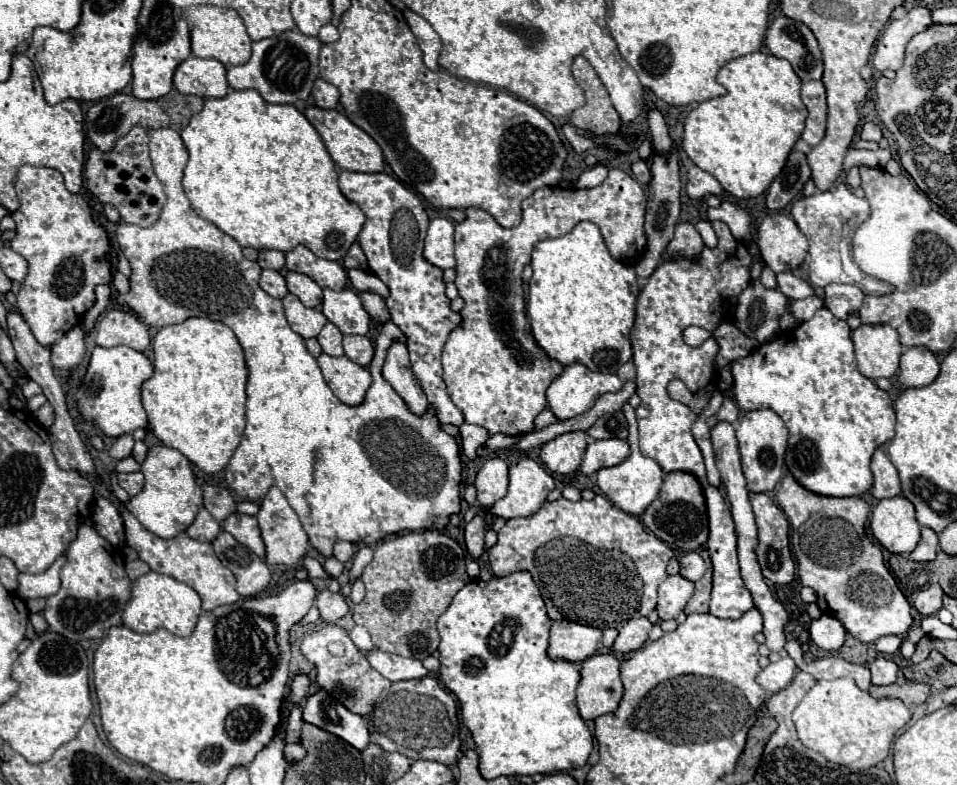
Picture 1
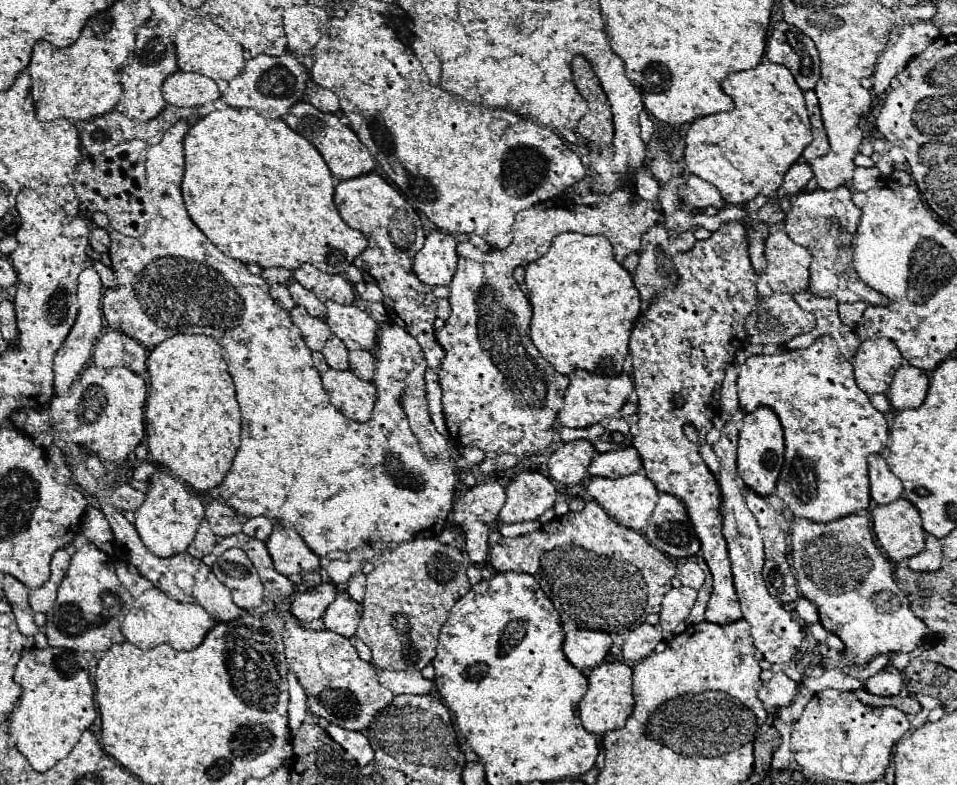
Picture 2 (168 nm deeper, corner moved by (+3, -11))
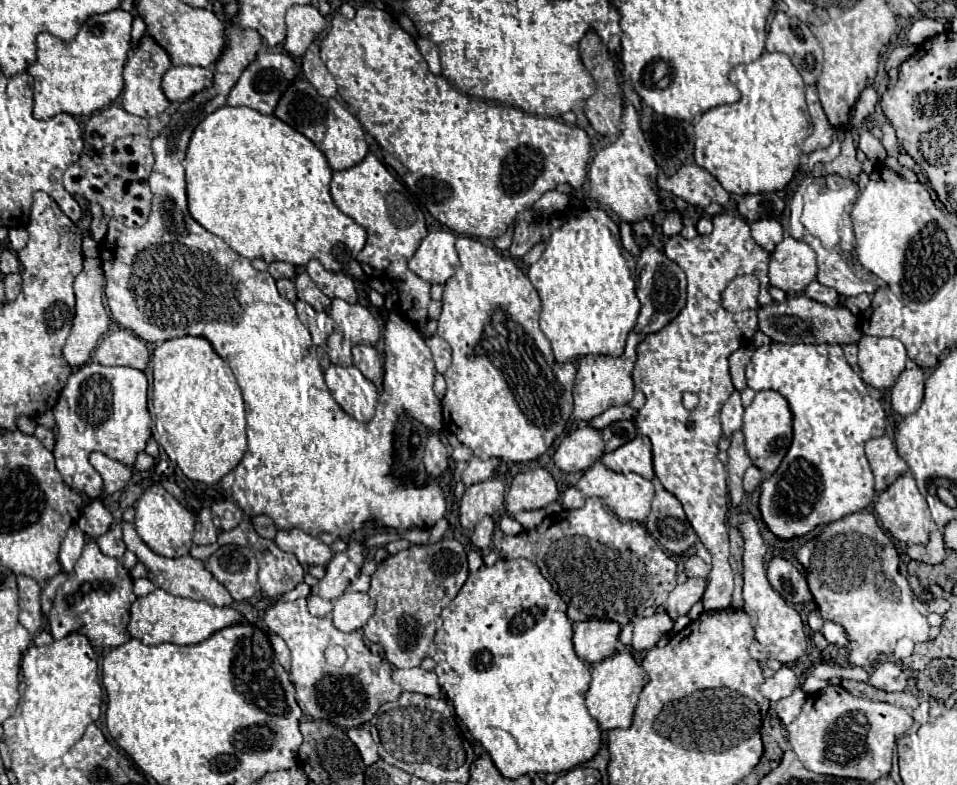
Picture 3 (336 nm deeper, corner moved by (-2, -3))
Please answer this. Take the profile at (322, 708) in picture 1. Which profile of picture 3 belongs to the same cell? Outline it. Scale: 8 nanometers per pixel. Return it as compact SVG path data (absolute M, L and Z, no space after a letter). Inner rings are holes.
M352 728L348 730L348 738L356 744L362 760L366 766L372 766L378 760L378 750L376 750L376 742L372 740L370 732L366 728Z

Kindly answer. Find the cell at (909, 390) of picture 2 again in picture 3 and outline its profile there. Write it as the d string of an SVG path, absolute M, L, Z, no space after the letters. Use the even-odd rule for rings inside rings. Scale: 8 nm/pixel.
M908 364L908 368L900 374L896 386L892 388L890 402L892 410L900 416L910 416L920 408L924 396L924 374L916 364Z

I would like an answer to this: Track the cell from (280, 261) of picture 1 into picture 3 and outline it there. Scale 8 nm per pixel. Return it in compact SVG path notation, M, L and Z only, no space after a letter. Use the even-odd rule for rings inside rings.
M272 262L270 268L268 268L268 272L270 272L270 276L274 280L280 280L280 278L294 280L296 278L296 268L292 264L288 264L288 262Z

